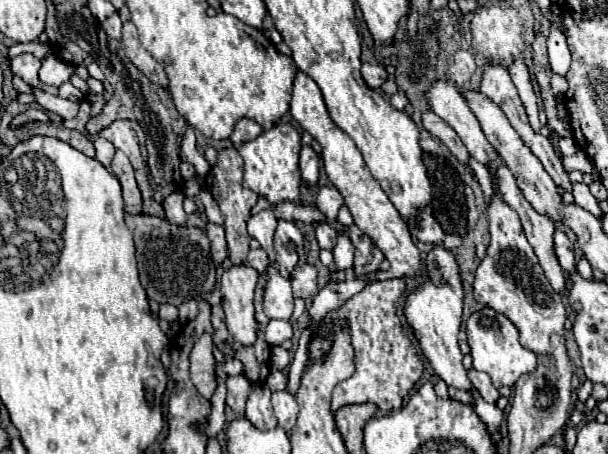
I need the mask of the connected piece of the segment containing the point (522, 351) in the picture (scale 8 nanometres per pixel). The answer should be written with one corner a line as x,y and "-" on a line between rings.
483,308
467,320
467,342
473,356
473,368
487,372
495,388
515,386
523,374
531,374
537,368
537,354
519,342
519,330
505,316
491,308

